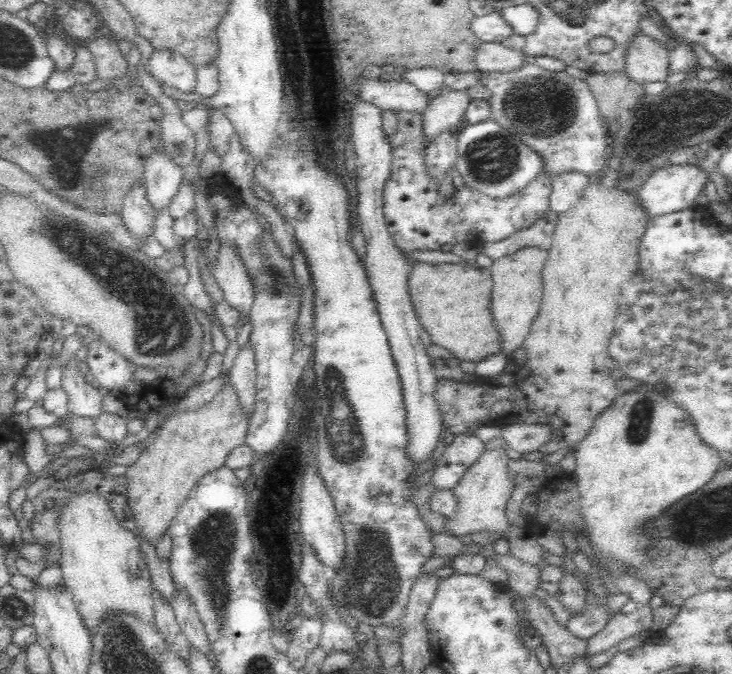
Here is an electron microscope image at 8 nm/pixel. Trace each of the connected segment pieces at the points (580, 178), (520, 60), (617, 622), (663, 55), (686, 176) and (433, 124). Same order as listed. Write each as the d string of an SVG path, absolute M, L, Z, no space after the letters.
M563 170L552 177L549 210L560 214L568 210L579 197L590 176L578 170Z
M482 42L476 50L476 68L496 72L514 72L524 64L533 62L521 50L503 45L501 42Z
M649 604L640 605L637 610L628 614L618 612L609 624L600 630L600 633L587 639L588 654L586 655L608 650L630 636L650 631L652 618L654 618L654 610Z
M638 34L626 54L626 75L636 81L666 81L669 70L669 47L648 35Z
M699 161L682 164L669 163L664 165L664 168L656 169L644 184L637 187L636 192L638 197L644 201L650 218L652 218L654 215L673 213L693 207L694 200L700 196L708 182L710 182L710 172L704 170Z
M466 89L444 90L441 94L437 94L436 98L433 98L431 101L431 106L422 112L422 117L424 117L424 133L428 135L426 144L429 144L431 138L434 138L434 135L437 135L439 132L455 131L463 123L466 108L472 102L472 94L470 94L470 90Z

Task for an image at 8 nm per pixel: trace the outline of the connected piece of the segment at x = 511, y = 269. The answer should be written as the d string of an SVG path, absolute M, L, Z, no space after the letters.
M526 247L496 260L488 268L492 275L493 292L491 296L494 324L505 340L502 352L508 356L523 346L531 332L533 321L537 318L543 298L541 277L548 253L542 247Z

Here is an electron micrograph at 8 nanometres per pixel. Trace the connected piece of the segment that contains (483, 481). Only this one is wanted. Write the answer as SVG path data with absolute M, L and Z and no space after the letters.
M494 448L486 450L468 467L462 480L451 489L458 499L458 514L450 520L445 519L446 534L459 537L487 530L489 534L496 534L496 538L506 537L503 530L506 526L506 506L512 486L507 479L509 460L504 448Z

